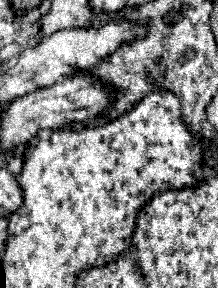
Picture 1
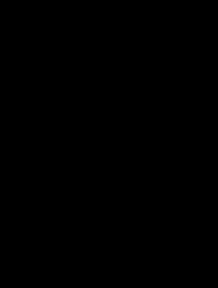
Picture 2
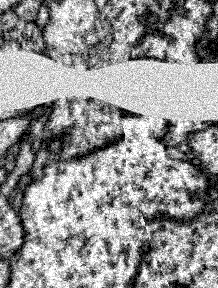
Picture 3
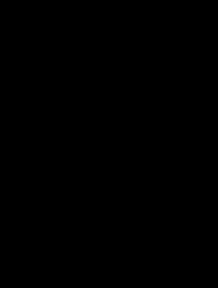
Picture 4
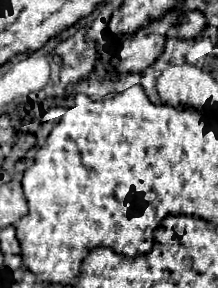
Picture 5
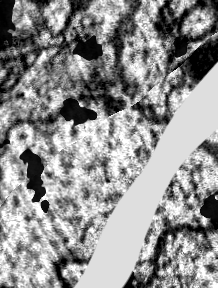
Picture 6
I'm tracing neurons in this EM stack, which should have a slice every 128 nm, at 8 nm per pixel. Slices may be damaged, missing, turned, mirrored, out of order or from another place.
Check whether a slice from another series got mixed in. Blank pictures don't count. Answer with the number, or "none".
none

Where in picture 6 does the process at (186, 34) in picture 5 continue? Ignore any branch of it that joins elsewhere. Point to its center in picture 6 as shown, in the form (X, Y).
(203, 18)

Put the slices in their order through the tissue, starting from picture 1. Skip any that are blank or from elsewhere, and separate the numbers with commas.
1, 3, 6, 5

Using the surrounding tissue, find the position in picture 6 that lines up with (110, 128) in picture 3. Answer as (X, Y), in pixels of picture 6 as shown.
(81, 96)

